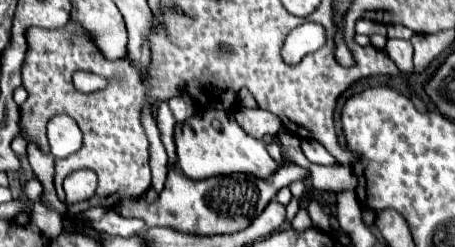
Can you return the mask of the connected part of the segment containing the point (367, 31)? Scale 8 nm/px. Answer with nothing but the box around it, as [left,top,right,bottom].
[357,19,387,35]

